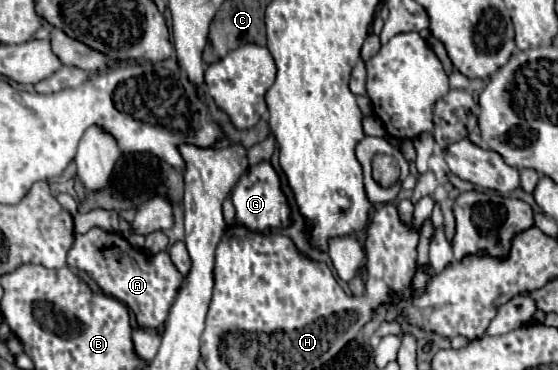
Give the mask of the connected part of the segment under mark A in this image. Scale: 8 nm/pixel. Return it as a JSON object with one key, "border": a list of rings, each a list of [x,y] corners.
{"border":[[[95,227],[85,235],[75,235],[75,243],[67,255],[67,263],[71,267],[87,271],[105,293],[113,295],[129,309],[133,309],[141,327],[163,331],[167,311],[171,309],[171,303],[175,301],[177,289],[183,281],[181,273],[173,267],[165,251],[159,255],[143,255],[141,251],[133,249],[121,235],[107,233]]]}

